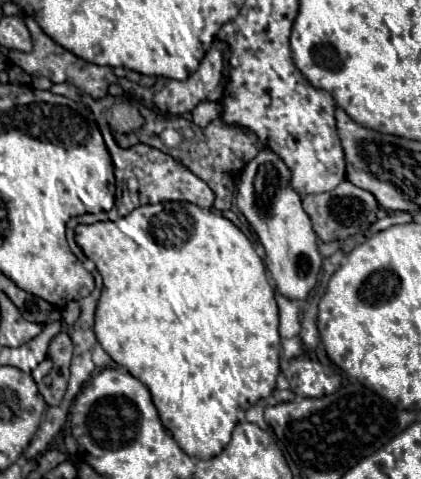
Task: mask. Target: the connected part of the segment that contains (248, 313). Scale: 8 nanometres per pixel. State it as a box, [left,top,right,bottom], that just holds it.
[75,203,281,459]

